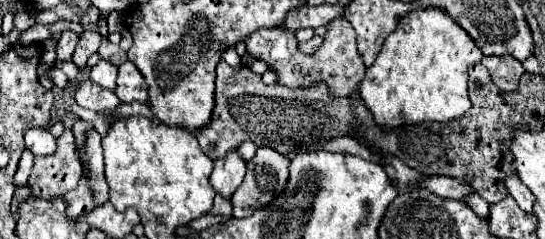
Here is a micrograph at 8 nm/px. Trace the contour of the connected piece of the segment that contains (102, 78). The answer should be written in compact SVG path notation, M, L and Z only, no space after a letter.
M99 61L91 71L89 71L89 77L97 83L97 85L101 85L101 87L105 87L105 89L111 89L111 91L115 91L115 79L117 79L117 67L113 65L113 63L109 63L109 61Z

